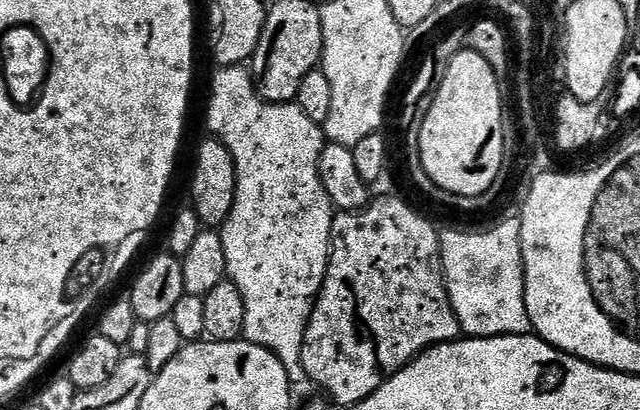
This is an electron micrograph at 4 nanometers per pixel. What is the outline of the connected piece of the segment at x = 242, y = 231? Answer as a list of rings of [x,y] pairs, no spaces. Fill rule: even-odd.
[[[224,66],[214,72],[211,99],[207,102],[207,126],[211,129],[208,131],[229,148],[237,172],[233,208],[221,233],[227,278],[237,284],[241,296],[245,296],[243,338],[273,352],[273,356],[281,360],[292,387],[306,387],[307,373],[301,364],[303,337],[331,258],[333,207],[319,175],[319,157],[325,145],[323,128],[296,104],[267,102],[256,92],[251,75],[243,66]]]

